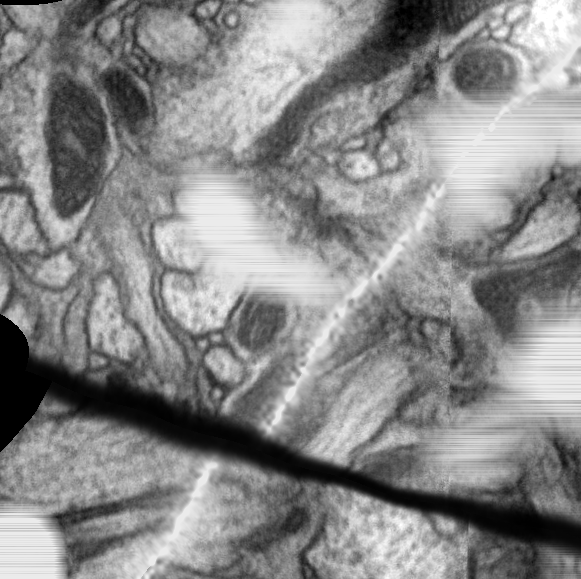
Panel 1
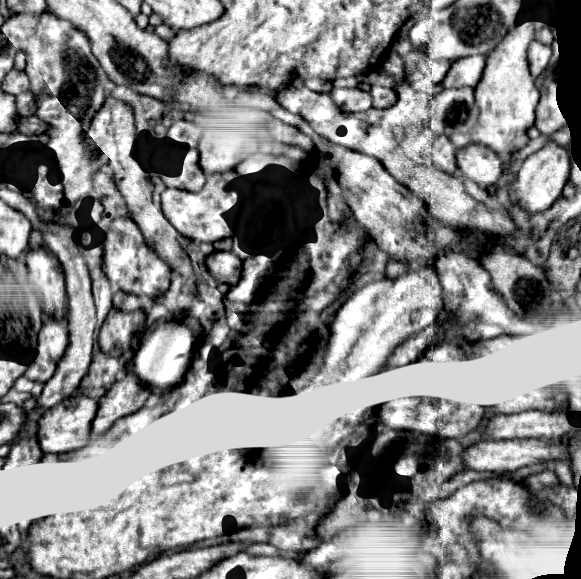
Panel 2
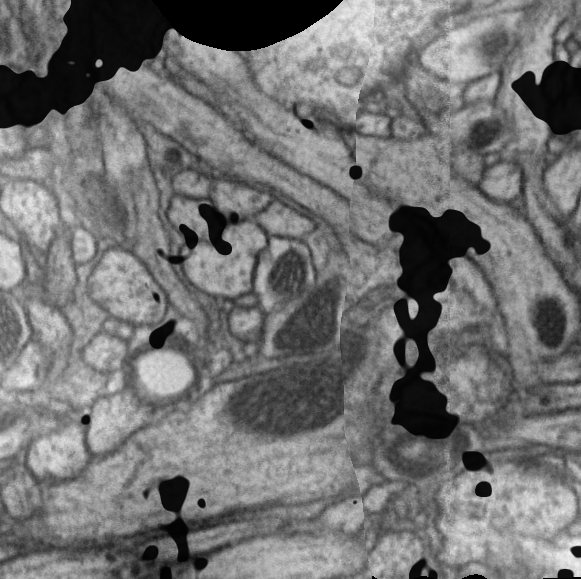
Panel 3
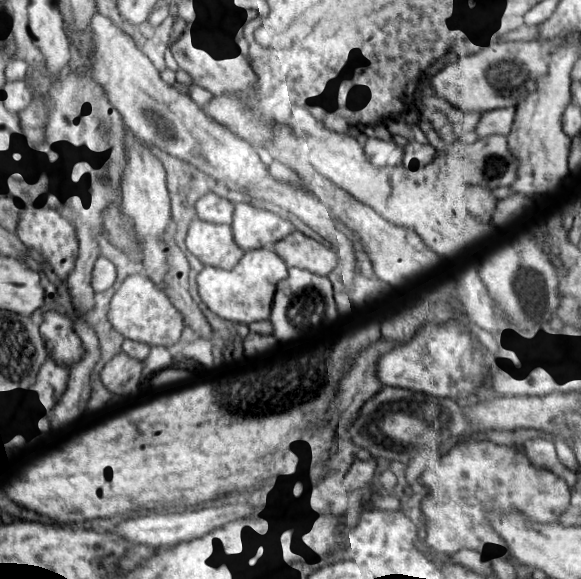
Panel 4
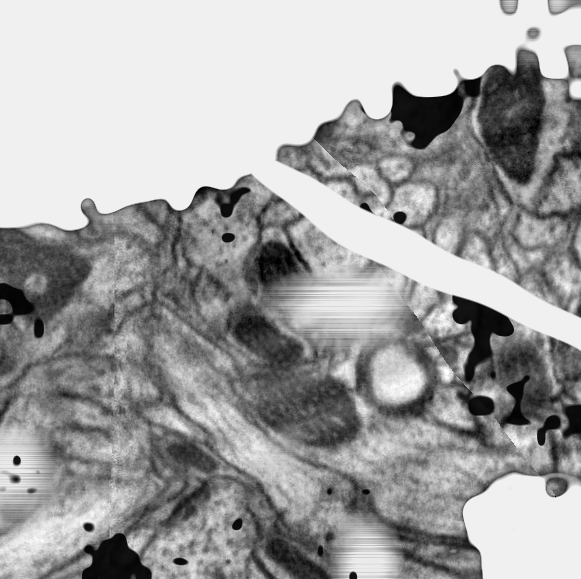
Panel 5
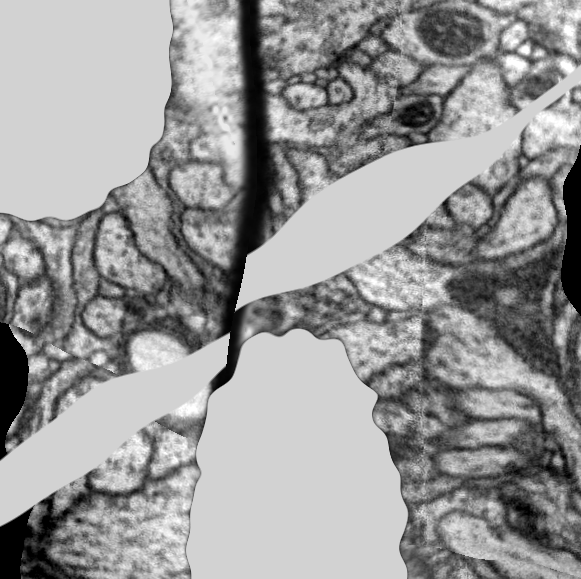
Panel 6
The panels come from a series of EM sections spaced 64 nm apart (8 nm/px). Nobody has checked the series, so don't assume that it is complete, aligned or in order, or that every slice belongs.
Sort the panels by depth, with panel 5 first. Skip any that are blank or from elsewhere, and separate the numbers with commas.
5, 1, 6, 2, 4, 3

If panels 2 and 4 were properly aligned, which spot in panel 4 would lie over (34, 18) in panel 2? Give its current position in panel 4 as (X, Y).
(57, 62)

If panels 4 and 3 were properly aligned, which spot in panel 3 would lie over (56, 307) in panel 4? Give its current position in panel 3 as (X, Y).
(38, 280)

